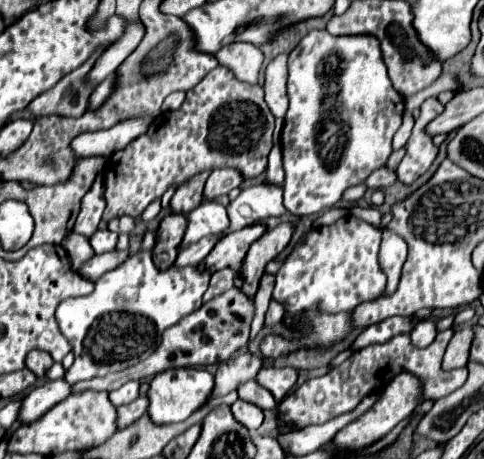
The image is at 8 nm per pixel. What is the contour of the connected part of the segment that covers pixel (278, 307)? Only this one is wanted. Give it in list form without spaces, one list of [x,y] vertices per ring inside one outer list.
[[[270,302],[270,308],[268,308],[268,312],[266,312],[266,328],[272,328],[272,326],[276,326],[280,320],[282,320],[282,316],[284,316],[284,306],[280,304],[280,302]]]

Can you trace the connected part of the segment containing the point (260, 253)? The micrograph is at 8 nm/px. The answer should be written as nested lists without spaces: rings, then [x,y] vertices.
[[[280,224],[274,230],[264,232],[264,236],[260,236],[248,250],[246,258],[244,258],[244,266],[240,268],[240,276],[242,276],[242,290],[250,296],[256,294],[260,278],[264,276],[266,264],[270,260],[274,260],[290,242],[292,238],[292,224]]]

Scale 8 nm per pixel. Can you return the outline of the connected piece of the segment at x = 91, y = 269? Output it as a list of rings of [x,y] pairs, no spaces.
[[[114,250],[114,252],[98,254],[98,256],[90,258],[90,260],[82,266],[80,274],[82,274],[86,280],[96,282],[104,272],[114,270],[114,268],[116,268],[116,266],[120,266],[126,258],[128,258],[128,250],[126,250],[126,252],[118,252],[118,250]]]

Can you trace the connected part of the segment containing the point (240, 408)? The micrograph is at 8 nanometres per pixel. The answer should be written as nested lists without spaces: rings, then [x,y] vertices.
[[[236,400],[234,404],[232,404],[232,414],[234,414],[234,418],[242,424],[242,426],[246,426],[250,432],[254,432],[254,430],[258,430],[258,426],[262,424],[262,410],[258,408],[258,406],[252,406],[250,402],[244,402],[244,400]]]

